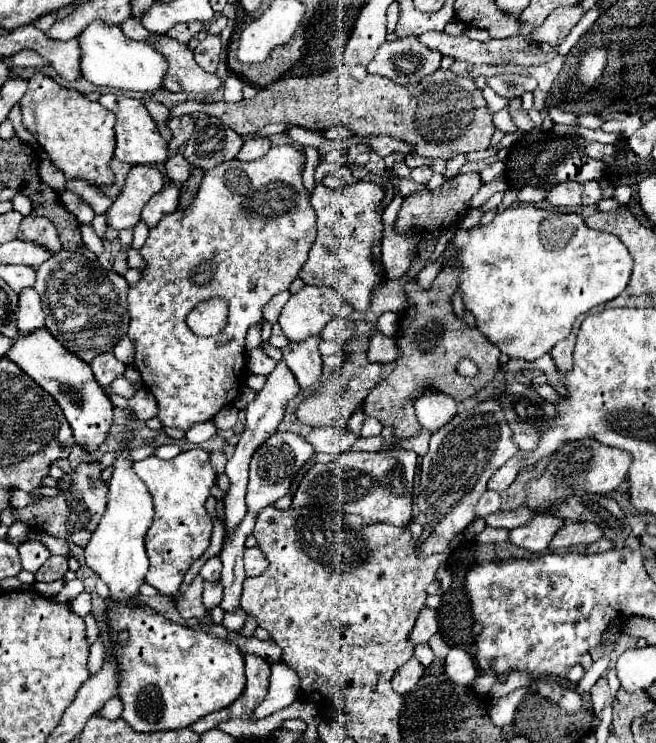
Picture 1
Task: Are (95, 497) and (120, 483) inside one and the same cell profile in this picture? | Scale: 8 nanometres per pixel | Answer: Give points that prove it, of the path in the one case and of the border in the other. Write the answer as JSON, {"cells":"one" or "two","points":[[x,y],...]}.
{"cells":"two","points":[[84,548],[90,542],[91,536],[96,531],[98,523],[100,523],[100,519],[102,519],[106,512],[109,481]]}

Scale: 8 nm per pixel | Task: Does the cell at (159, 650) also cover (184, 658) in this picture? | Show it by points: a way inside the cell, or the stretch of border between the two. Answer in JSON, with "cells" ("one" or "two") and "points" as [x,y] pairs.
{"cells":"one","points":[[159,651]]}

